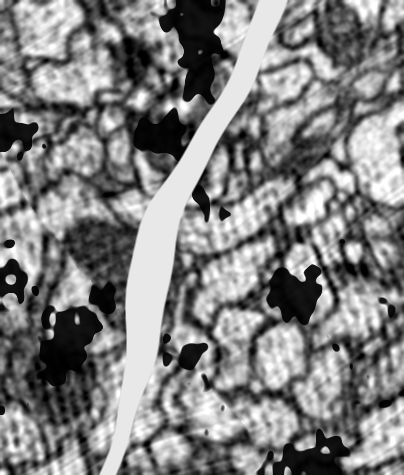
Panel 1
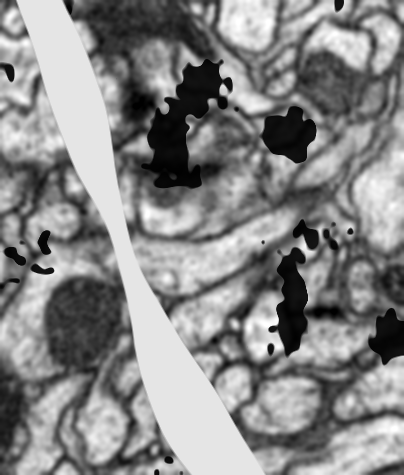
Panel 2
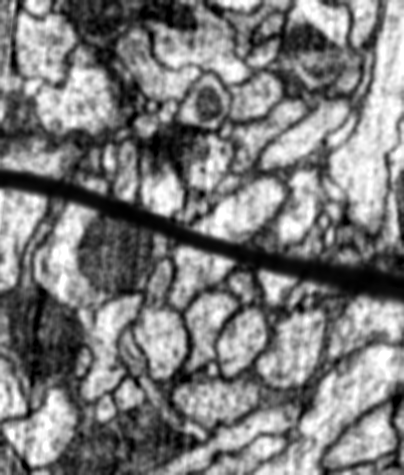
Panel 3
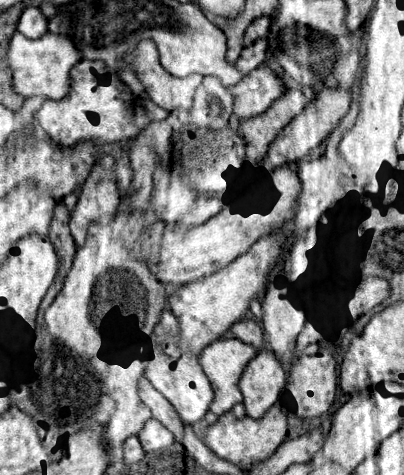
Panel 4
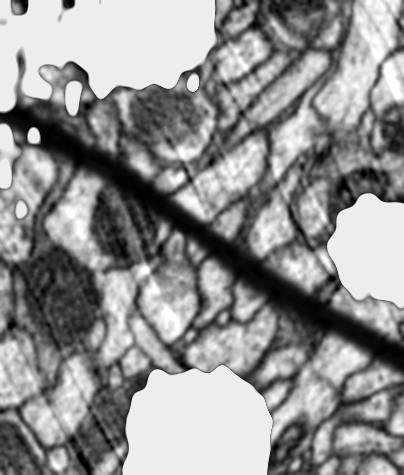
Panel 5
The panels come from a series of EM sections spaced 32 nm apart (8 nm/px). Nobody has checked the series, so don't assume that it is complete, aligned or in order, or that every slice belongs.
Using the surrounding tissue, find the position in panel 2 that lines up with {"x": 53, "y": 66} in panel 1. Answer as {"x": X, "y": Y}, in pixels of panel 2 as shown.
{"x": 18, "y": 114}

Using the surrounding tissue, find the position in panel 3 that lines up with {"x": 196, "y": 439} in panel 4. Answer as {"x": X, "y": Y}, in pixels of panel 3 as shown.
{"x": 165, "y": 397}

